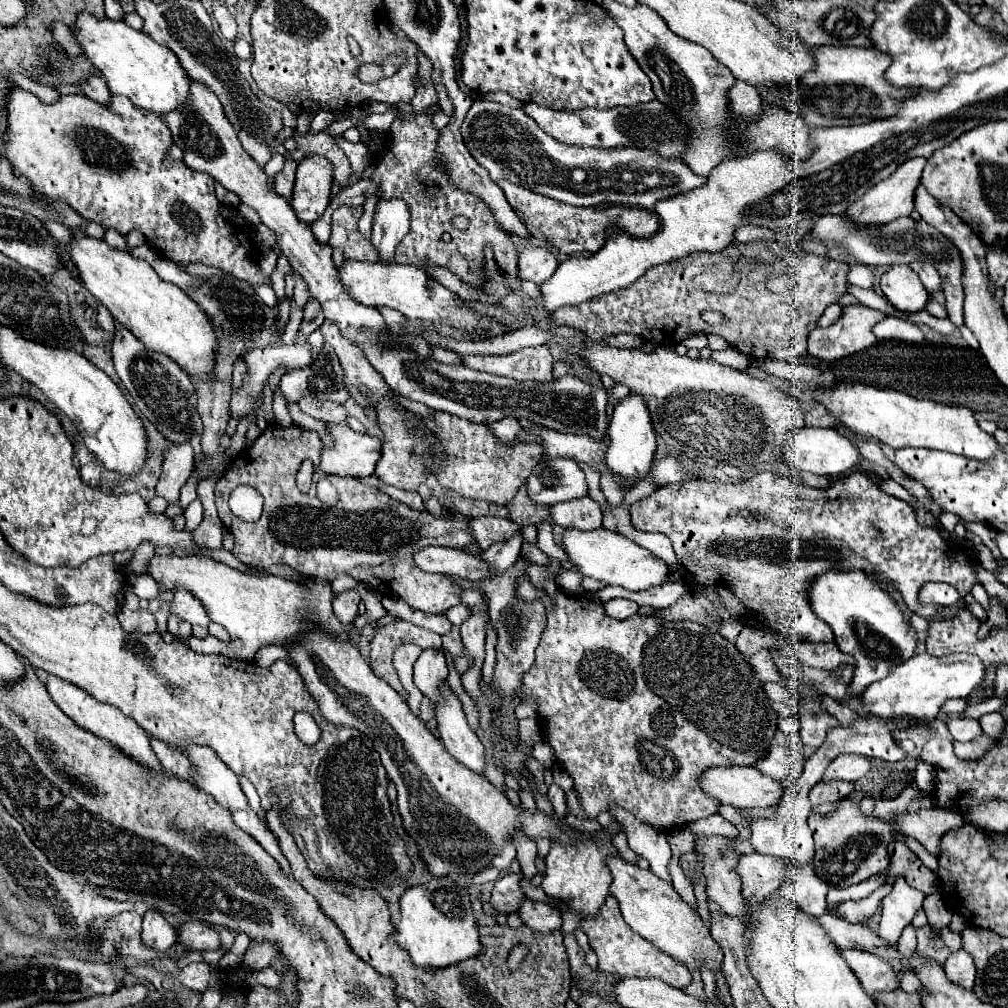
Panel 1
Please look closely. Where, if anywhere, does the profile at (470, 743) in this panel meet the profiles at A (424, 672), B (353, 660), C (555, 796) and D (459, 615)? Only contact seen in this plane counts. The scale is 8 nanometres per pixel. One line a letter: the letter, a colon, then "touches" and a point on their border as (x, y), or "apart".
A: touches (442, 696)
B: touches (457, 760)
C: apart
D: apart

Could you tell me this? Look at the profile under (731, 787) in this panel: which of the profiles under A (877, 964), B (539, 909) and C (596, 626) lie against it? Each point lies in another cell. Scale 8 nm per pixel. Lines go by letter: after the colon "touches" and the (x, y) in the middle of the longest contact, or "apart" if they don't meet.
A: apart
B: apart
C: touches (716, 766)

